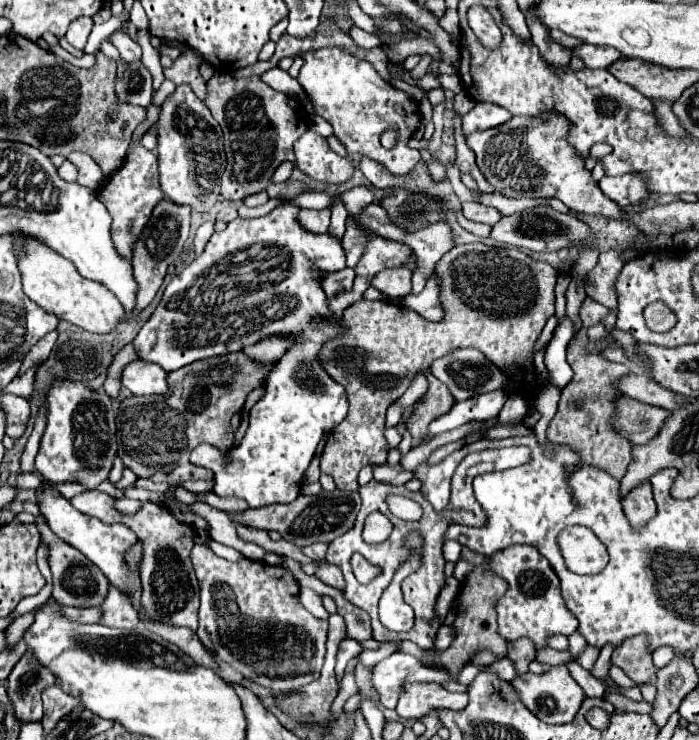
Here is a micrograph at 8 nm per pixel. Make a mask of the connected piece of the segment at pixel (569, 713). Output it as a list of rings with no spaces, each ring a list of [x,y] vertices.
[[[554,666],[544,672],[544,686],[516,690],[524,706],[546,724],[572,722],[584,700],[584,690],[564,666]]]

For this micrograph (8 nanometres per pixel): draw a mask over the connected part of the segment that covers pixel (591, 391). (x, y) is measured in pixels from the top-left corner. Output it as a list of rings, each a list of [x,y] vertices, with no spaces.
[[[586,297],[579,311],[582,327],[579,333],[570,341],[568,346],[567,360],[574,375],[572,380],[562,388],[562,396],[558,402],[558,412],[552,418],[546,436],[550,442],[560,444],[560,446],[570,446],[578,456],[580,462],[586,466],[600,468],[604,472],[610,472],[612,478],[620,480],[626,474],[626,468],[632,460],[632,442],[626,440],[616,428],[614,428],[614,418],[616,418],[616,398],[622,394],[614,382],[622,374],[630,374],[632,368],[624,364],[614,364],[604,360],[598,354],[590,354],[586,350],[588,346],[587,329],[594,324],[602,324],[606,316],[610,316],[612,310],[604,308],[590,297]]]

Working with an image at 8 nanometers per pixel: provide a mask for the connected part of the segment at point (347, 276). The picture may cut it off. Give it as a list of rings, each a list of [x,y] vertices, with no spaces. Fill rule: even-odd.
[[[344,268],[344,270],[330,272],[330,274],[320,276],[320,284],[322,284],[322,290],[326,292],[326,296],[332,298],[332,296],[336,296],[336,294],[340,294],[340,292],[350,291],[355,276],[354,269]]]

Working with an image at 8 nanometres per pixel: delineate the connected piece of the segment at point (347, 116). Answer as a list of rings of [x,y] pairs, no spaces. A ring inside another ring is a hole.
[[[336,46],[306,52],[302,58],[304,66],[296,80],[308,94],[314,114],[322,116],[334,128],[334,136],[340,140],[348,154],[366,154],[394,174],[406,174],[420,162],[418,150],[408,146],[408,140],[422,122],[420,106],[414,98],[384,82],[370,62],[358,60]],[[390,126],[394,126],[400,136],[392,150],[384,150],[380,146],[380,134]]]

